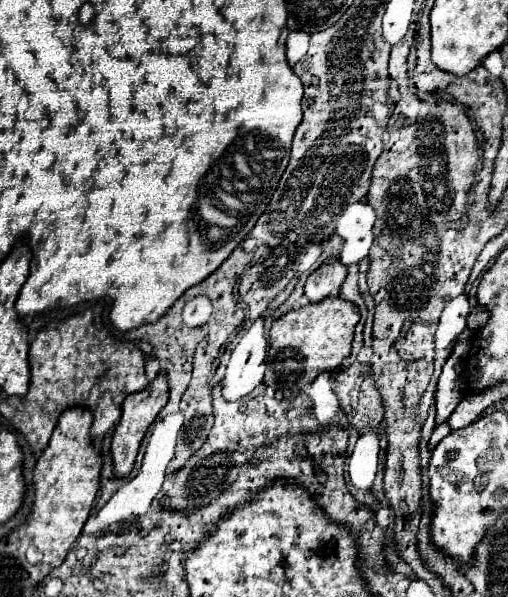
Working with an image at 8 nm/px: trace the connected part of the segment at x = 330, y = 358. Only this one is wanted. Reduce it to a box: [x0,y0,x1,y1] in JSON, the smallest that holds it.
[265,296,359,398]

